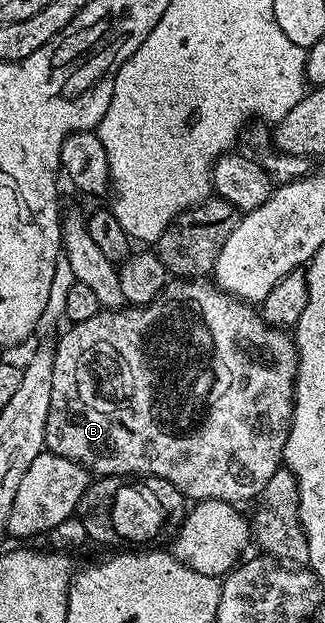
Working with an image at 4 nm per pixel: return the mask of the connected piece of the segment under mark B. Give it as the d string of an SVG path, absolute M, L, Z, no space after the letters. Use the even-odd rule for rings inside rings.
M173 279L150 305L107 309L68 326L69 330L55 341L51 375L51 411L47 411L45 449L63 459L79 463L90 474L101 477L148 475L162 477L190 502L252 502L267 487L267 479L282 464L289 424L293 418L293 387L297 380L297 346L284 328L270 327L252 304L224 293L209 279ZM170 413L169 418L161 417Z

